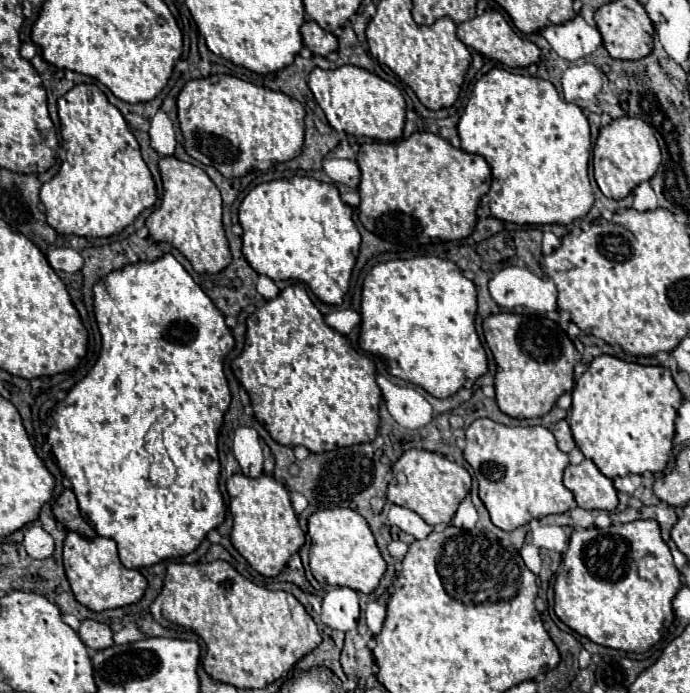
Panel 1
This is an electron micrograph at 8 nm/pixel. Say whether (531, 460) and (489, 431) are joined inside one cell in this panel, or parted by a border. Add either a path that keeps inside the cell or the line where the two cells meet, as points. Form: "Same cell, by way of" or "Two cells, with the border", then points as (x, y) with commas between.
Same cell, by way of (502, 456)

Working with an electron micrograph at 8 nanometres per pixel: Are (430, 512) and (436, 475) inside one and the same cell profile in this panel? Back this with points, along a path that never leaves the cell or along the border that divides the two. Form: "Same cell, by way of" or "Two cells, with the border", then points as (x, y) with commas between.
Same cell, by way of (428, 510), (431, 504)

